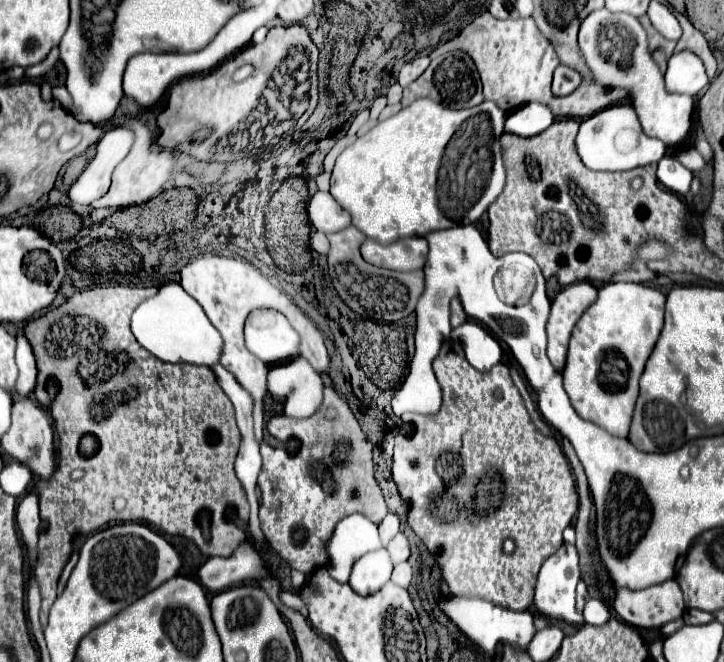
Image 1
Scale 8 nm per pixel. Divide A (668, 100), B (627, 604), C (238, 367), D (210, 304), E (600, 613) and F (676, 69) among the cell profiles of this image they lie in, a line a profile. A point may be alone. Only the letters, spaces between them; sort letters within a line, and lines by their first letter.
A
B
C D
E
F

